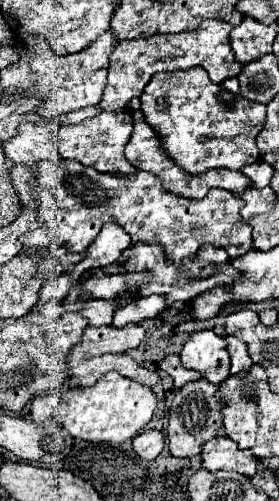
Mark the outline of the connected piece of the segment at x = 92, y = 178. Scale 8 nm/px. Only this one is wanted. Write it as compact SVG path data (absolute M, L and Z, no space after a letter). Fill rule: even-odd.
M62 160L60 166L54 166L50 162L40 162L36 168L34 190L36 190L36 204L38 204L38 222L42 226L22 236L22 244L26 248L40 250L50 246L68 246L74 252L82 252L90 246L90 242L98 236L98 232L102 230L102 224L106 222L120 224L130 234L132 244L160 242L162 246L166 246L166 254L170 254L174 262L182 262L182 258L188 258L190 254L194 254L194 250L198 250L198 246L204 246L204 244L218 246L224 250L230 248L232 258L244 256L246 250L252 248L252 230L240 218L240 210L244 202L242 198L234 196L230 190L214 188L206 194L206 198L190 200L190 198L182 198L182 196L166 192L162 188L162 182L154 174L148 174L148 172L136 170L136 178L130 180L118 174L102 174L94 168L86 168L70 160Z

